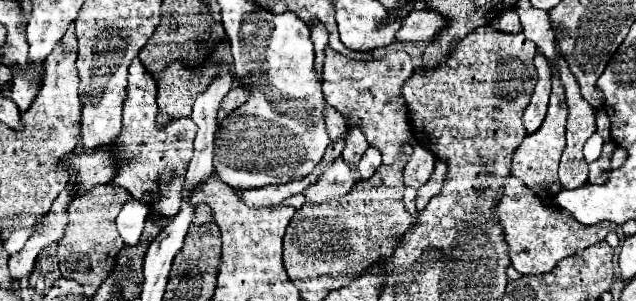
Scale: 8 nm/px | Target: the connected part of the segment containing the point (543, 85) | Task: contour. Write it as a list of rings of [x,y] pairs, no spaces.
[[[537,53],[537,57],[535,57],[535,67],[537,67],[537,75],[539,75],[537,85],[535,85],[535,91],[527,105],[527,111],[523,111],[523,117],[521,117],[527,133],[533,133],[541,127],[545,113],[547,113],[549,93],[551,93],[551,67],[549,67],[547,59],[541,57],[541,53]]]

